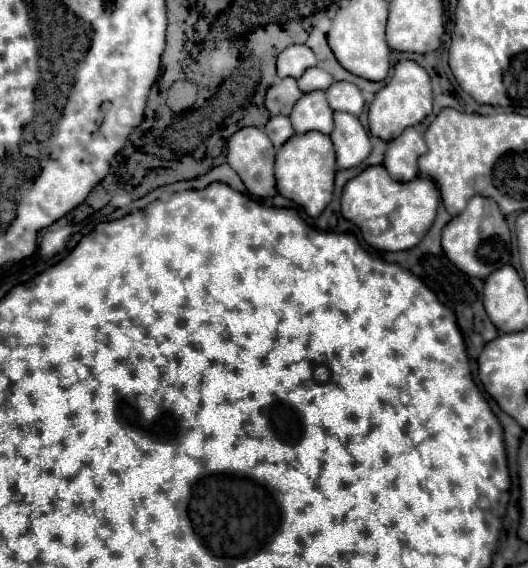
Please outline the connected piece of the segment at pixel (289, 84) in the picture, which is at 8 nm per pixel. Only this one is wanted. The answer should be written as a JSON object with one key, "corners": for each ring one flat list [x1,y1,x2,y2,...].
{"corners":[[284,78,268,90,266,108,270,110,272,116,276,116,276,114,288,116,296,104,296,100,300,100,300,96,302,96,302,92,300,92,296,80]]}

